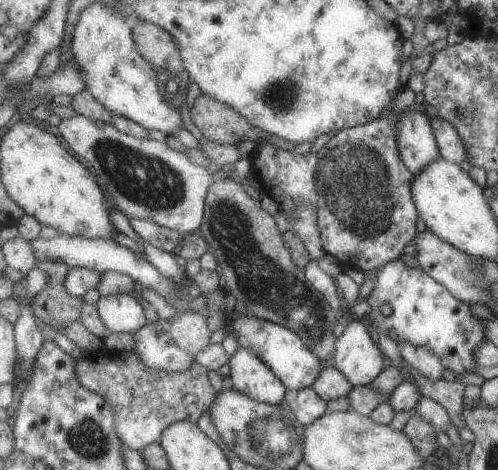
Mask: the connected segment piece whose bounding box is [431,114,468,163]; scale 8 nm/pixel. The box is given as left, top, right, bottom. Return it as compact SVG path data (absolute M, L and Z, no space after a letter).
M437 114L431 115L431 122L443 158L454 163L463 162L465 157L468 158L464 140L451 122Z

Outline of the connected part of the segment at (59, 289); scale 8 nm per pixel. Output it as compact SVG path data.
M45 259L38 263L41 271L46 272L49 284L33 298L34 314L42 322L59 330L71 321L80 321L83 297L73 296L66 288L70 266L63 261Z

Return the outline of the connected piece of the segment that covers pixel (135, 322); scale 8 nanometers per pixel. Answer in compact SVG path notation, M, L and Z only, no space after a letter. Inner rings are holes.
M129 293L100 297L97 311L107 330L135 335L138 330L149 324L140 300L135 294Z

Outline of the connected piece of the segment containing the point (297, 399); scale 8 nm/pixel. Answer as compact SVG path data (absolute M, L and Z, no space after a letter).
M313 387L303 390L288 389L286 400L301 424L306 427L331 412L327 401L323 400Z

